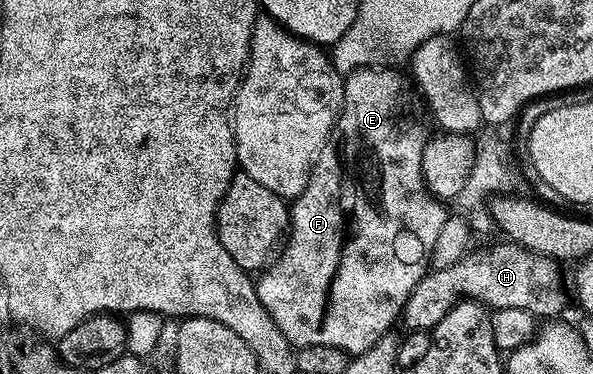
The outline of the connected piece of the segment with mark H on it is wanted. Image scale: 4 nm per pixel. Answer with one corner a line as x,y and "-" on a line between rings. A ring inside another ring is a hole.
505,242
494,252
466,254
449,269
434,269
415,286
407,298
403,324
414,332
429,332
451,310
458,300
476,300
490,310
522,308
538,318
557,318
565,308
565,288
561,285
561,268
558,261
538,252

